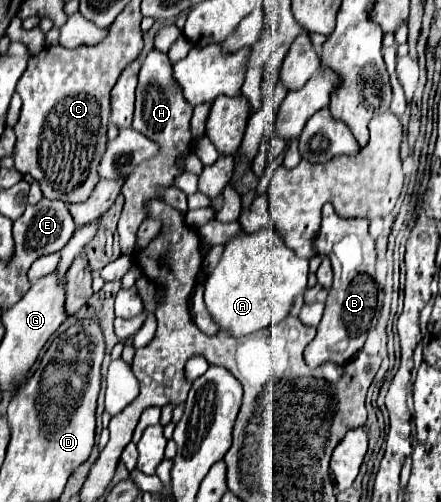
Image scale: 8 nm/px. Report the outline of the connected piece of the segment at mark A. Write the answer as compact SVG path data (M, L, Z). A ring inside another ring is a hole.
M273 227L259 229L257 233L239 233L233 239L229 239L223 247L225 249L219 263L213 271L209 271L205 279L205 305L219 329L227 329L233 337L243 337L285 319L289 315L293 299L297 295L303 295L303 291L307 289L307 259L297 257L295 251L283 243L283 239Z

